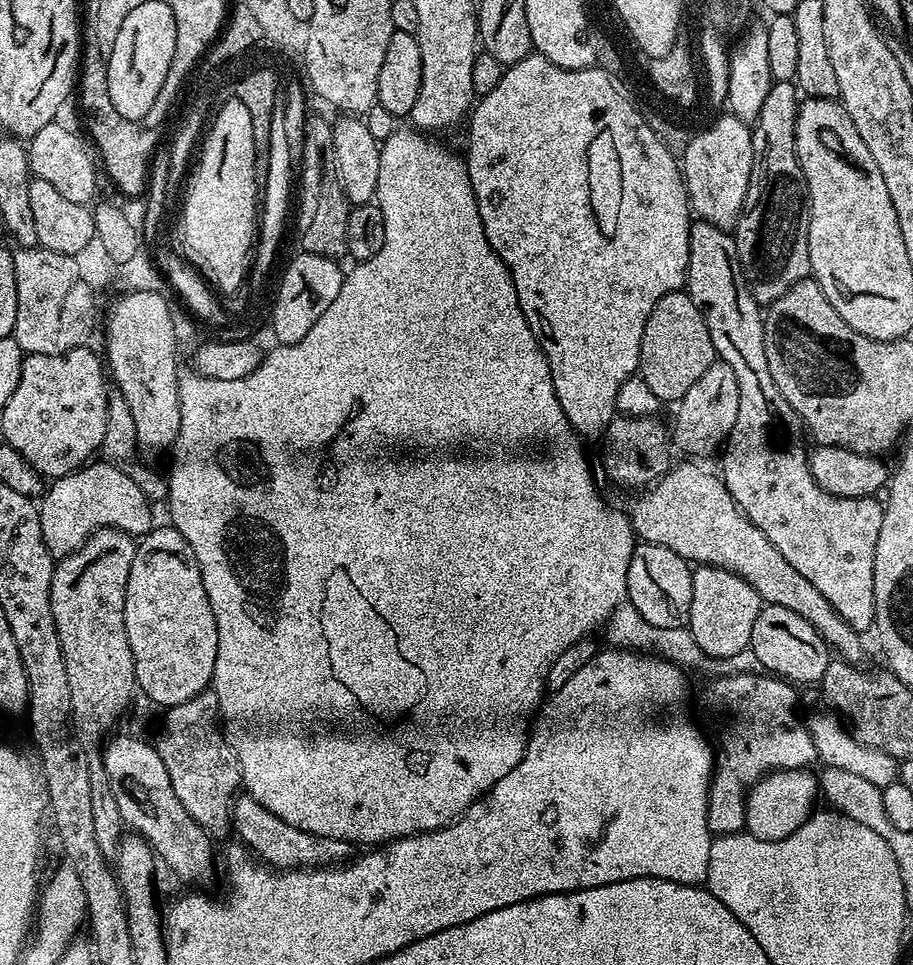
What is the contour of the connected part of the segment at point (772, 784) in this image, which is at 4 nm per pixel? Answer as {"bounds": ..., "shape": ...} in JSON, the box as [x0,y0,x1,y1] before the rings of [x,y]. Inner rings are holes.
{"bounds":[744,768,818,840],"shape":[[[781,768],[757,779],[744,801],[744,823],[750,835],[759,840],[786,838],[812,815],[816,796],[818,800],[818,780],[810,773],[802,768]]]}

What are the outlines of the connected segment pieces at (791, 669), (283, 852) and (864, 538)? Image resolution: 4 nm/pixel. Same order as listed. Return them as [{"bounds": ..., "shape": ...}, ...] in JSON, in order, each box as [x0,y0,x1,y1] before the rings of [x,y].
[{"bounds":[750,604,830,686],"shape":[[[764,604],[758,618],[754,618],[750,647],[765,673],[779,676],[796,686],[815,685],[822,678],[830,659],[830,649],[818,630],[814,630],[802,614],[794,614],[794,610],[786,610],[786,606],[777,604]]]},{"bounds":[231,794,354,870],"shape":[[[240,794],[232,801],[231,827],[236,827],[236,832],[241,841],[261,861],[273,866],[278,870],[289,868],[327,868],[343,864],[354,856],[354,845],[351,840],[339,840],[338,838],[326,838],[315,836],[306,830],[298,830],[290,826],[290,822],[282,822],[270,810],[262,806],[254,797],[247,794]]]},{"bounds":[686,219,883,634],"shape":[[[697,219],[693,223],[690,230],[690,262],[688,263],[686,291],[689,298],[694,302],[694,306],[698,306],[698,310],[710,330],[710,338],[714,342],[717,357],[724,360],[726,366],[730,366],[730,370],[734,370],[734,378],[738,378],[738,422],[734,422],[734,430],[728,435],[728,439],[723,445],[722,453],[724,452],[724,457],[720,460],[720,468],[718,467],[719,475],[724,481],[726,490],[730,490],[736,505],[744,511],[744,516],[750,518],[750,522],[754,522],[754,526],[758,526],[758,530],[762,530],[762,534],[766,534],[766,538],[770,538],[770,542],[774,542],[774,546],[778,546],[782,558],[786,558],[786,562],[790,562],[790,566],[794,566],[794,570],[798,570],[798,574],[802,574],[802,578],[806,578],[806,582],[811,582],[819,593],[826,598],[826,602],[830,602],[830,606],[834,606],[834,610],[838,610],[838,614],[846,622],[850,622],[852,628],[861,634],[867,633],[867,628],[869,631],[876,622],[876,611],[874,610],[874,550],[878,542],[878,530],[882,530],[883,503],[876,496],[863,496],[862,498],[831,496],[826,490],[822,490],[822,486],[818,486],[818,482],[814,482],[814,478],[808,469],[808,452],[806,447],[804,448],[805,429],[802,427],[795,410],[786,402],[786,398],[782,398],[782,394],[778,394],[778,390],[770,378],[770,366],[766,366],[762,308],[753,298],[752,291],[748,289],[748,281],[740,270],[740,260],[736,256],[736,241],[731,231],[724,231],[701,219]]]}]

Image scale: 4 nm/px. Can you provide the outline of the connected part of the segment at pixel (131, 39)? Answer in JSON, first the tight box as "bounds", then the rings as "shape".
{"bounds":[107,4,174,122],"shape":[[[145,4],[130,17],[124,18],[118,38],[114,38],[114,50],[111,51],[107,70],[107,103],[118,110],[122,118],[140,122],[149,113],[170,71],[174,46],[174,17],[162,4]]]}

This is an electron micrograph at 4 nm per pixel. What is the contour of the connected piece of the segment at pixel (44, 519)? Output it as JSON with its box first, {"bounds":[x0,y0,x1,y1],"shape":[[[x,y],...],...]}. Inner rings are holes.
{"bounds":[38,458,154,558],"shape":[[[103,458],[89,462],[83,468],[75,468],[65,476],[55,477],[47,485],[38,507],[42,542],[46,542],[46,550],[50,550],[53,558],[63,558],[77,552],[100,528],[117,528],[133,538],[140,538],[154,527],[153,505],[148,496],[142,494],[138,484],[118,470],[118,466]]]}

